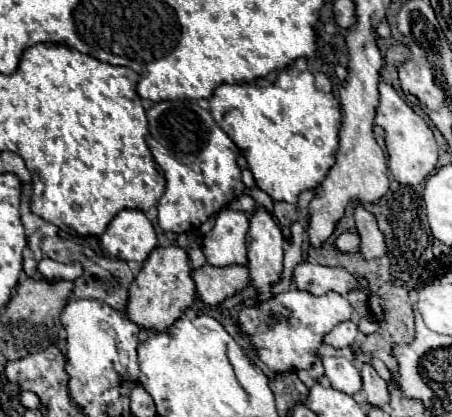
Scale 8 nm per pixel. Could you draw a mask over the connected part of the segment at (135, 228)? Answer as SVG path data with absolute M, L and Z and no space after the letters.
M122 210L102 234L106 254L120 260L144 262L156 248L156 232L142 210Z

